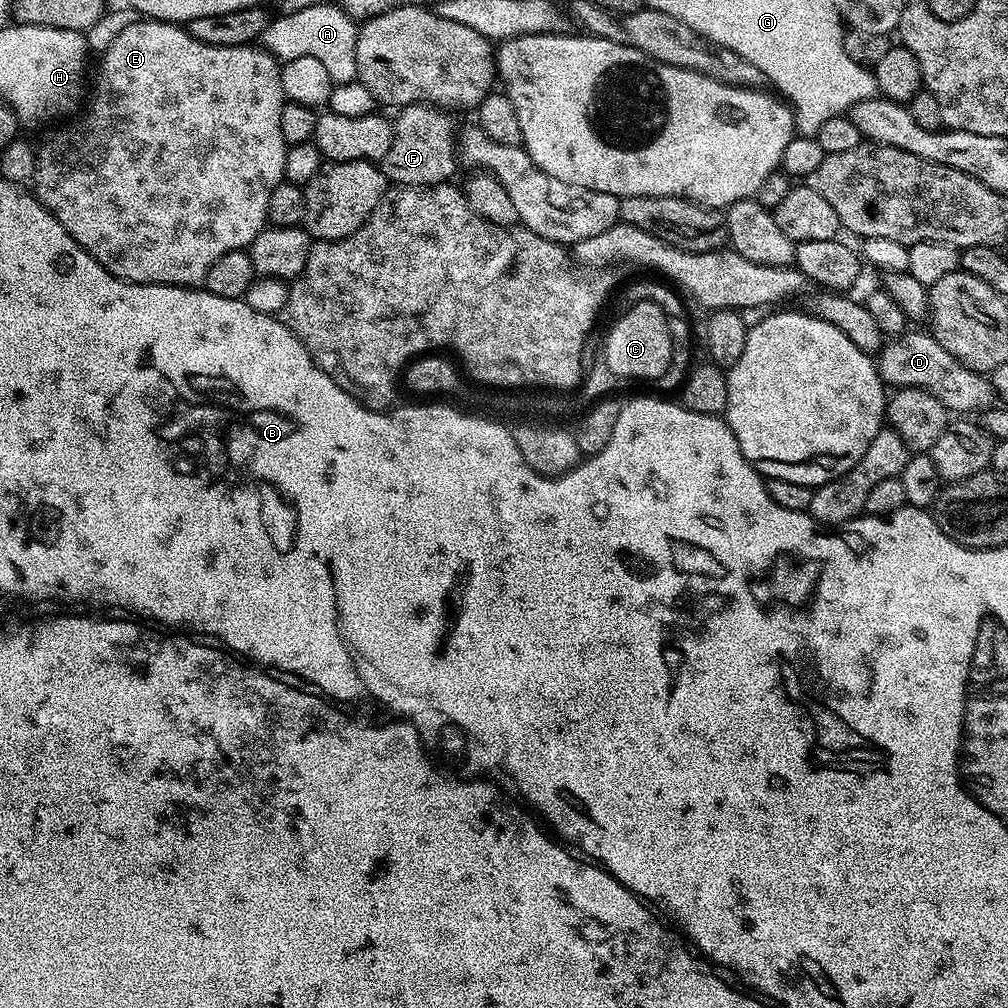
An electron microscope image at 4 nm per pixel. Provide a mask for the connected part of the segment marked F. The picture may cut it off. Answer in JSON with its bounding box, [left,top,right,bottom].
[382,104,455,186]

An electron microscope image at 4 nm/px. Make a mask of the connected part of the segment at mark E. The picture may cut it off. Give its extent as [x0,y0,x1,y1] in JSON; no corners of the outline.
[34,18,289,286]

